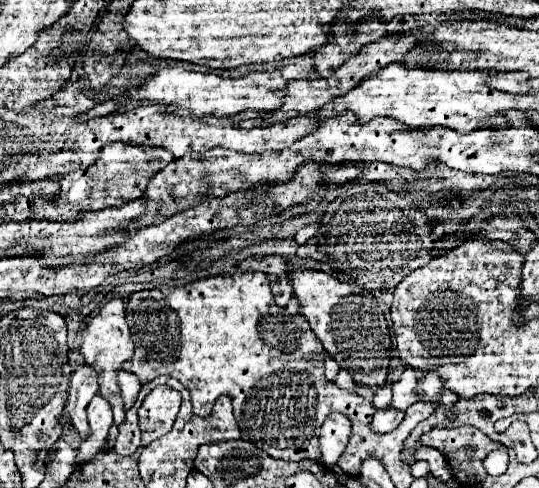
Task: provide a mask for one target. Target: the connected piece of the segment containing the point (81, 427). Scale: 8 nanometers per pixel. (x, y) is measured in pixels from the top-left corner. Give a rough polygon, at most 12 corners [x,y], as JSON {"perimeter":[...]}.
{"perimeter":[[81,365],[71,375],[67,413],[81,439],[85,407],[97,395],[97,375]]}

